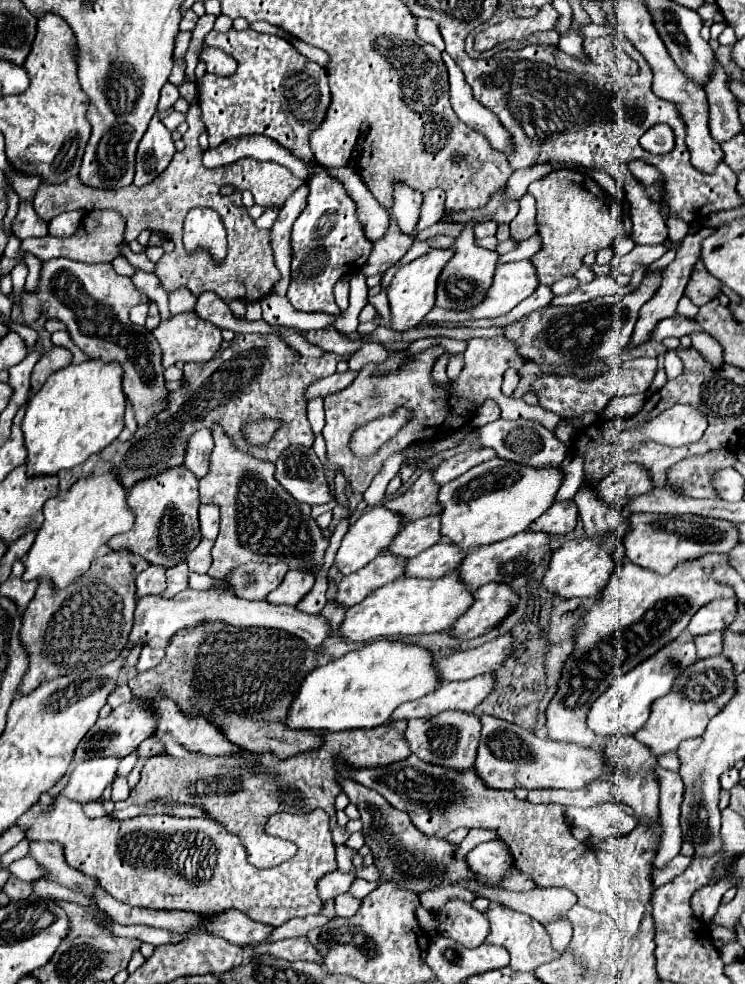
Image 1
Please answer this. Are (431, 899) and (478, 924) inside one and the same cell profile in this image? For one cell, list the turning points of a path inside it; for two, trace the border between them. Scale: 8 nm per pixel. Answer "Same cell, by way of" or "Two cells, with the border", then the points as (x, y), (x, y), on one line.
Two cells, with the border (433, 912), (436, 912), (439, 906), (444, 906), (445, 902), (447, 902), (449, 898), (463, 898), (463, 900), (467, 903), (472, 903)

